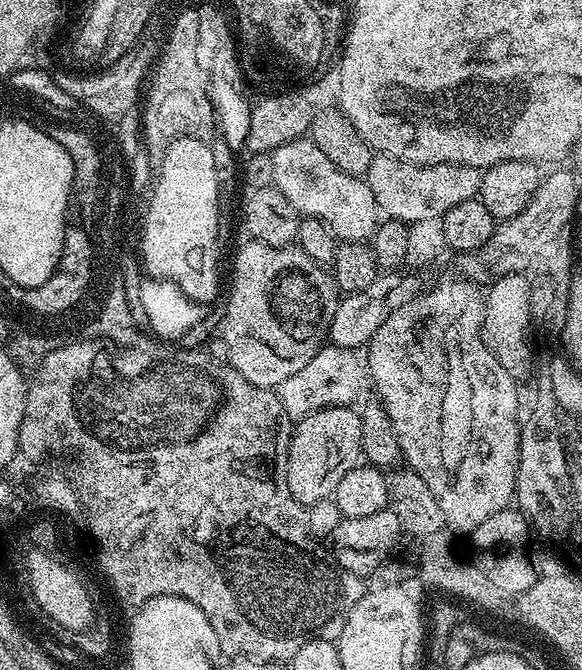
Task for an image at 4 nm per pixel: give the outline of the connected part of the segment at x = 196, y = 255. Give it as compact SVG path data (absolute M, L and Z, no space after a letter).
M189 136L173 140L164 150L158 164L158 175L150 188L148 200L152 206L152 216L148 216L148 225L138 236L140 252L144 255L145 273L149 277L176 284L190 300L207 306L213 303L212 299L220 292L222 233L219 230L219 190L218 174L209 145L203 140L195 140Z

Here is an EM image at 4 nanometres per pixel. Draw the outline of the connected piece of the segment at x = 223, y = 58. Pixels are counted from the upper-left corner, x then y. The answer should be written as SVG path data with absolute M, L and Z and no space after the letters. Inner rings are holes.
M198 4L198 52L206 64L209 73L209 92L211 106L214 110L217 135L225 140L235 152L246 146L246 135L250 130L251 103L247 101L234 84L239 79L239 59L236 57L236 42L234 34L230 32L228 22L223 12L212 4ZM229 24L229 28L228 28Z

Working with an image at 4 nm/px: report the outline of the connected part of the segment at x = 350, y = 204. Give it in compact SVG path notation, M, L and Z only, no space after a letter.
M311 138L286 142L286 146L278 146L270 155L274 162L272 184L286 194L290 206L301 217L318 218L336 235L337 241L371 241L376 233L378 209L367 179L338 170Z

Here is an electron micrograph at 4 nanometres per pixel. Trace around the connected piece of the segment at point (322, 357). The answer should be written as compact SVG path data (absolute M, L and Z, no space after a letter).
M326 344L291 378L280 384L278 395L283 402L285 415L294 422L299 422L318 409L349 407L360 394L366 384L366 368L363 361L351 348Z

